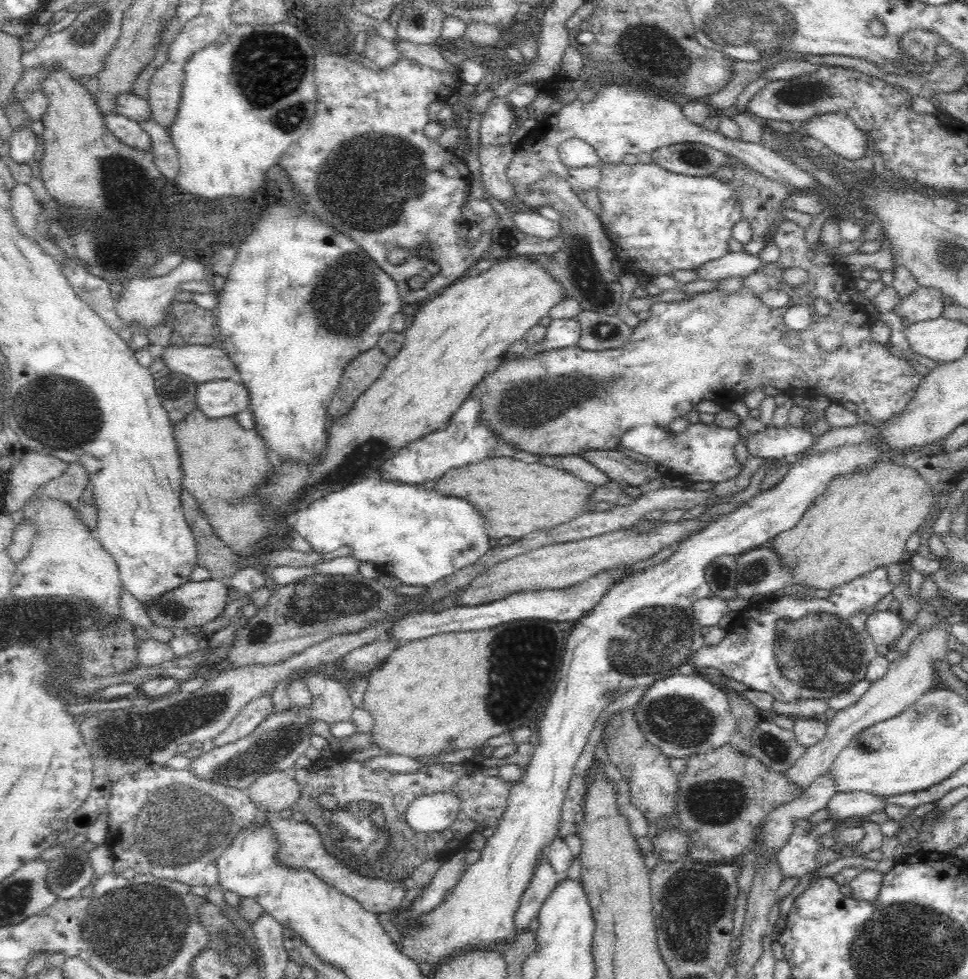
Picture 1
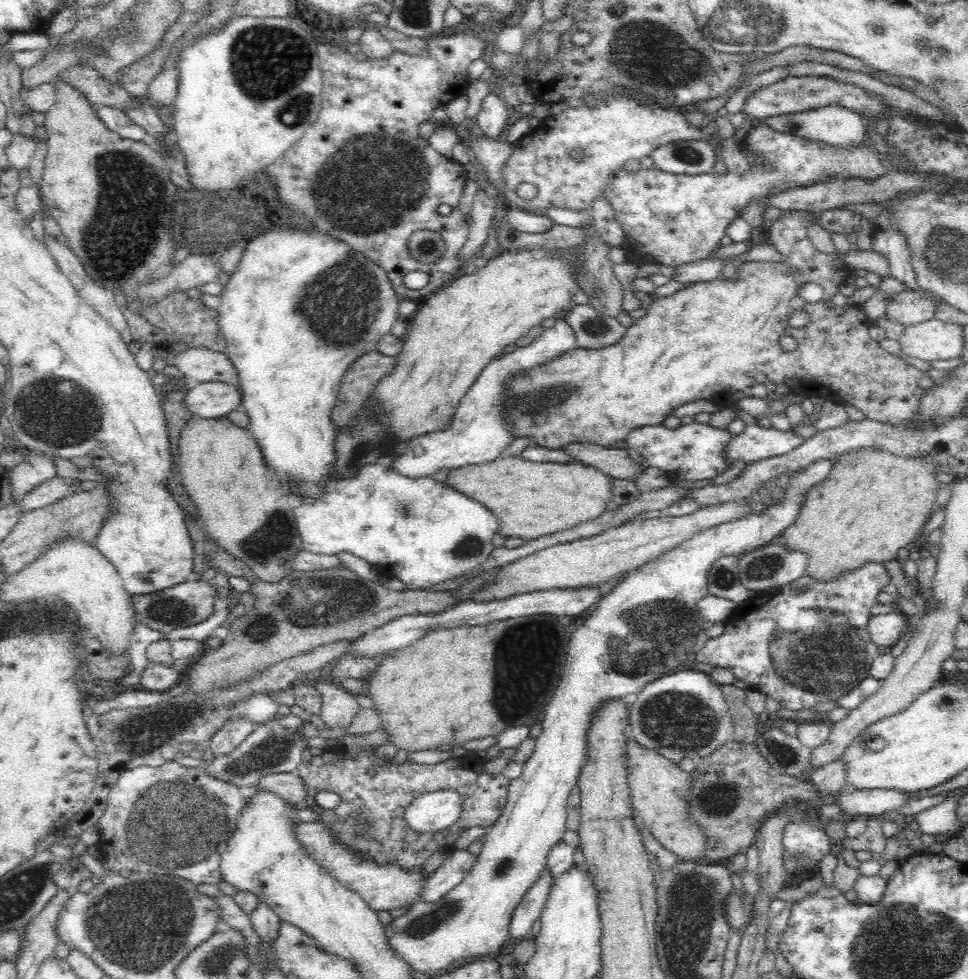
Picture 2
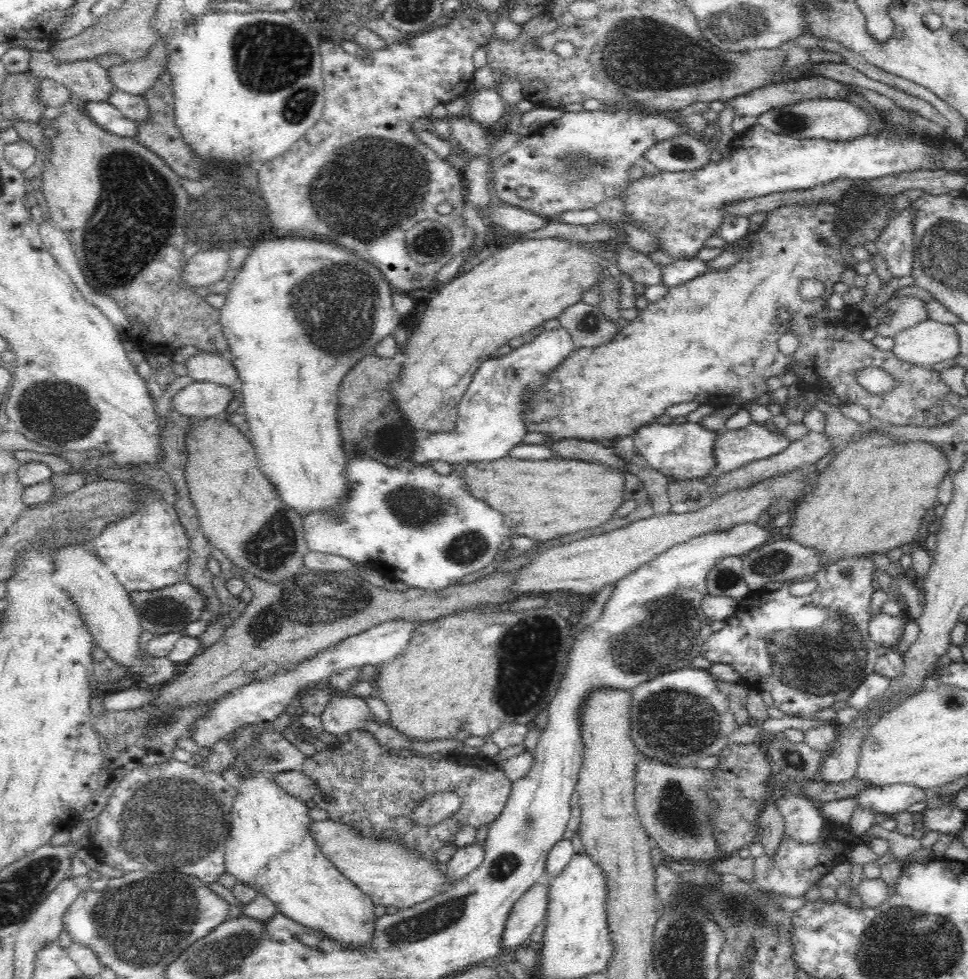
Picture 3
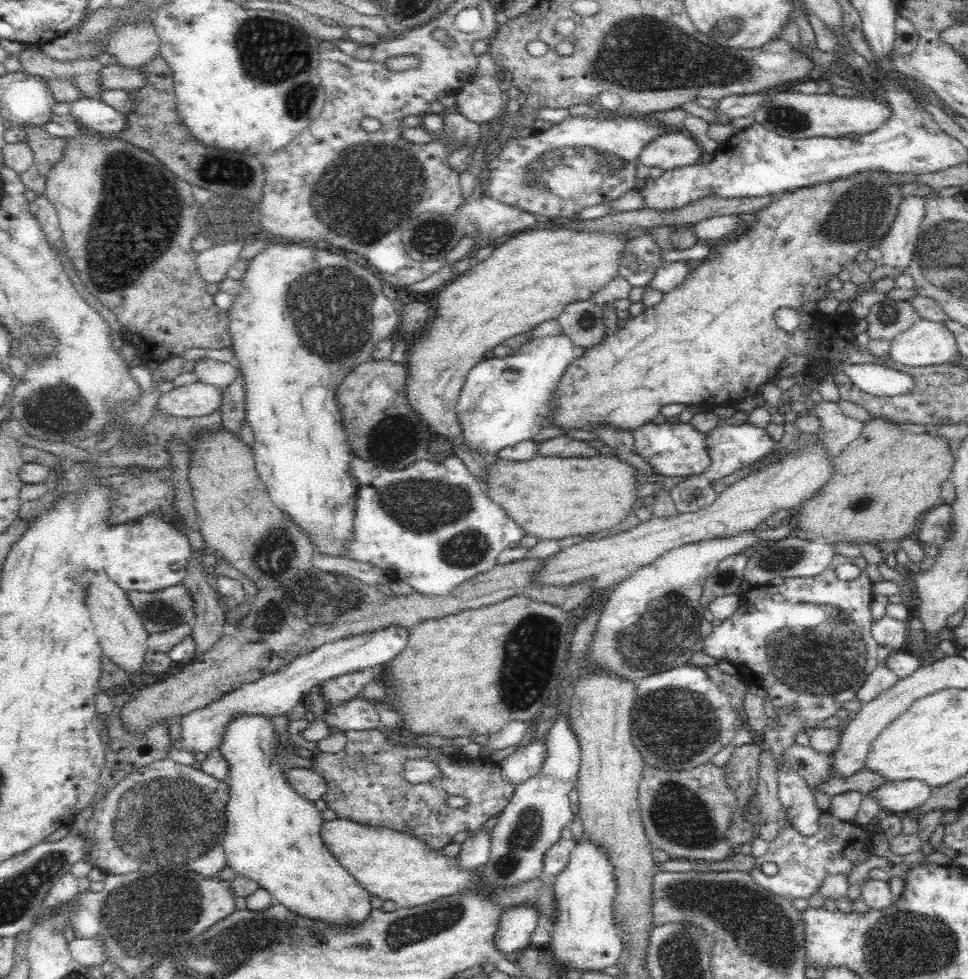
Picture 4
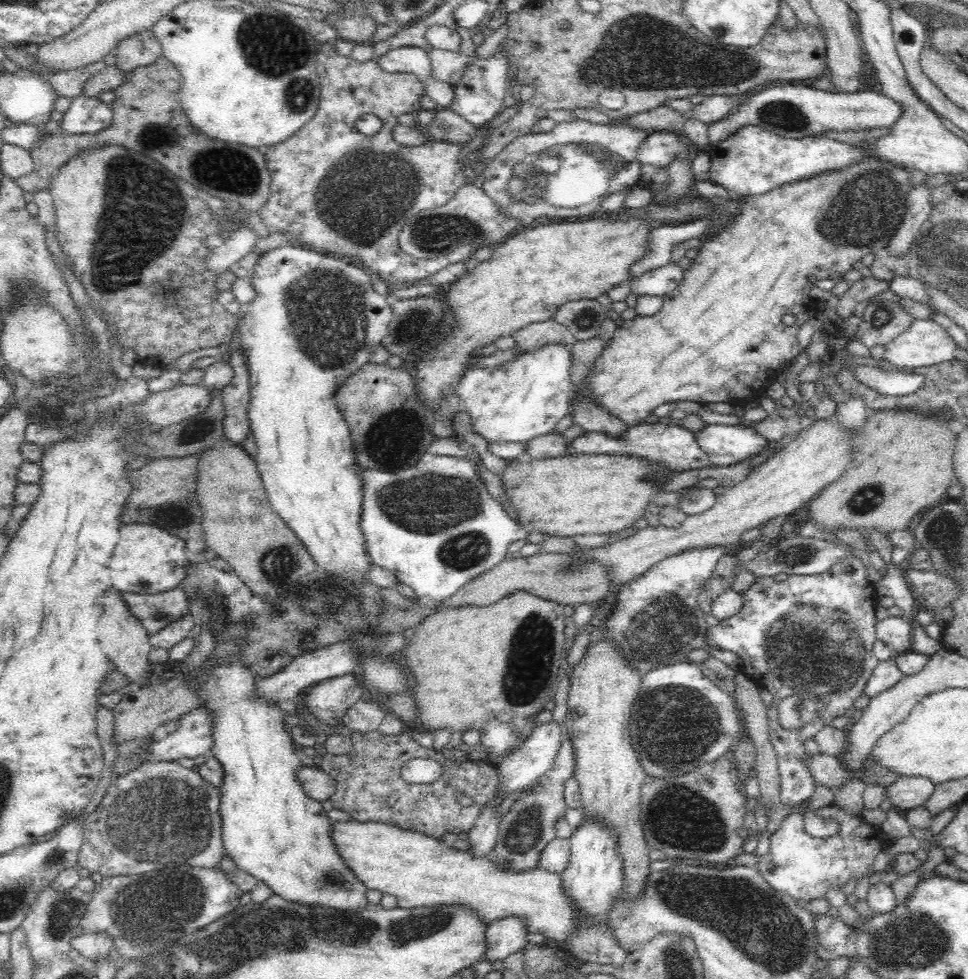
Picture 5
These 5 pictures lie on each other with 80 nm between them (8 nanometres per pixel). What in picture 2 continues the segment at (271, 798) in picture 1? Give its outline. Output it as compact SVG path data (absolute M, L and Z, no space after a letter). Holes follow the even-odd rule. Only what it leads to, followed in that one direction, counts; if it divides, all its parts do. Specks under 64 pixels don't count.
M296 771L263 776L259 778L257 786L280 795L280 798L294 805L308 797L308 787Z

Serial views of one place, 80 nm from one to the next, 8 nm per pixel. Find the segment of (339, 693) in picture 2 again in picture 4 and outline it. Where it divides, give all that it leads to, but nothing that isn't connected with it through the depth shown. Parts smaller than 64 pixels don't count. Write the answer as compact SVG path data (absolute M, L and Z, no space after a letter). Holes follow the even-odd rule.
M361 697L332 707L324 713L324 722L344 732L381 729L380 713L375 704Z

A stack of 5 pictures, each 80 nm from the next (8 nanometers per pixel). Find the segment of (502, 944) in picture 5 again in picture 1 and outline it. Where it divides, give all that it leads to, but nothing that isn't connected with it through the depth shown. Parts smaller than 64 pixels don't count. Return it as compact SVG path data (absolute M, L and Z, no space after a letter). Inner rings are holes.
M545 853L539 858L534 876L521 896L519 908L515 912L515 933L528 930L528 925L537 918L541 906L558 882L559 876Z

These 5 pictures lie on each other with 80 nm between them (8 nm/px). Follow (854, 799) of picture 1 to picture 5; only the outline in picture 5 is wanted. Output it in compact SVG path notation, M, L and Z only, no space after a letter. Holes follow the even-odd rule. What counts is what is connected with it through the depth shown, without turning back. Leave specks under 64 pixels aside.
M903 776L886 787L886 796L904 813L923 805L934 793L935 783L925 776Z

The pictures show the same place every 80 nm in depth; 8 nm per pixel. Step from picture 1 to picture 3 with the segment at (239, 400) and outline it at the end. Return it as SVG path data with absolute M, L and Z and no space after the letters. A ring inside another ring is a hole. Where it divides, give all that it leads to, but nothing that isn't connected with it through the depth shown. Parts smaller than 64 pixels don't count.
M194 381L171 397L170 409L198 419L221 417L230 400L231 387Z

